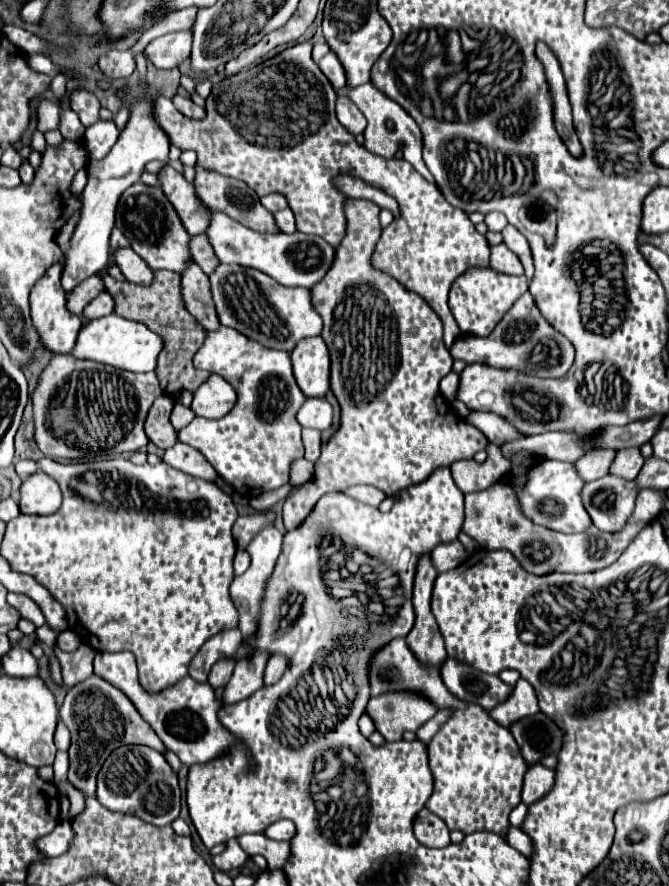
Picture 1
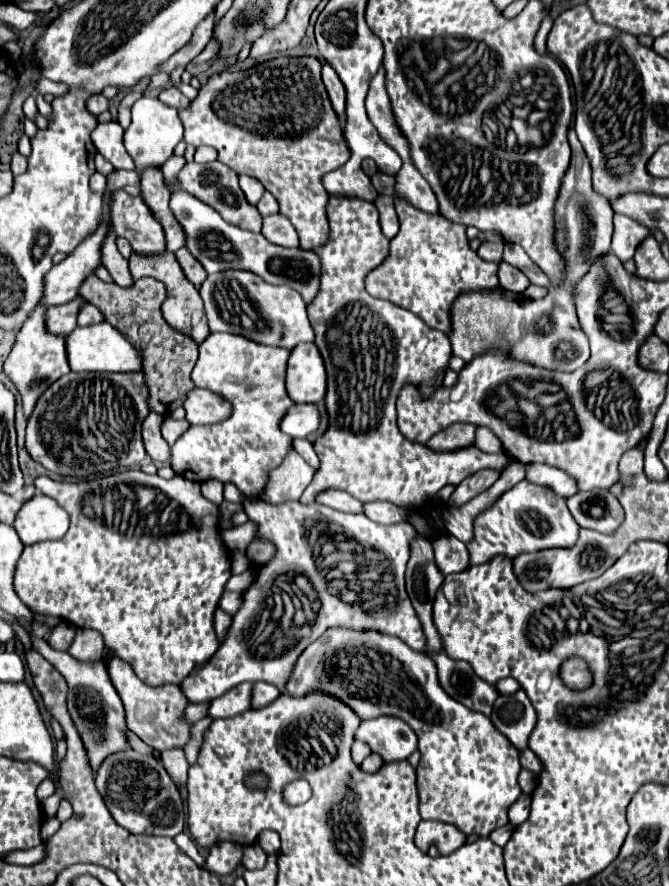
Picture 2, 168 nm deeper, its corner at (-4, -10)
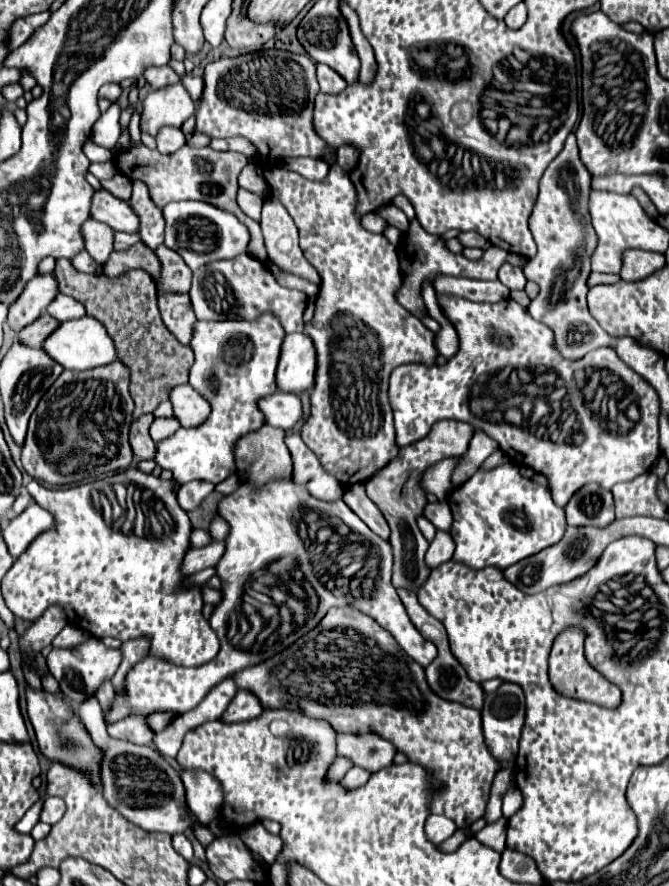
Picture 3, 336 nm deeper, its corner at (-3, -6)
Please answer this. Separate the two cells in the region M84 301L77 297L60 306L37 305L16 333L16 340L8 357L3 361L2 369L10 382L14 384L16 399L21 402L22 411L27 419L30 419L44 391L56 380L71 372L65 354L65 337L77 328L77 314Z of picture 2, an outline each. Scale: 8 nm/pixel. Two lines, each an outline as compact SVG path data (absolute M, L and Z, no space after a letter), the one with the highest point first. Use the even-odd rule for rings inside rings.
M75 298L60 306L49 306L45 311L45 333L64 336L77 328L77 314L84 299Z
M37 305L37 308L30 313L27 321L16 333L16 340L2 366L4 374L16 388L16 399L21 402L22 411L27 419L30 419L44 391L56 380L71 372L65 354L65 337L45 333L46 309L47 307Z

